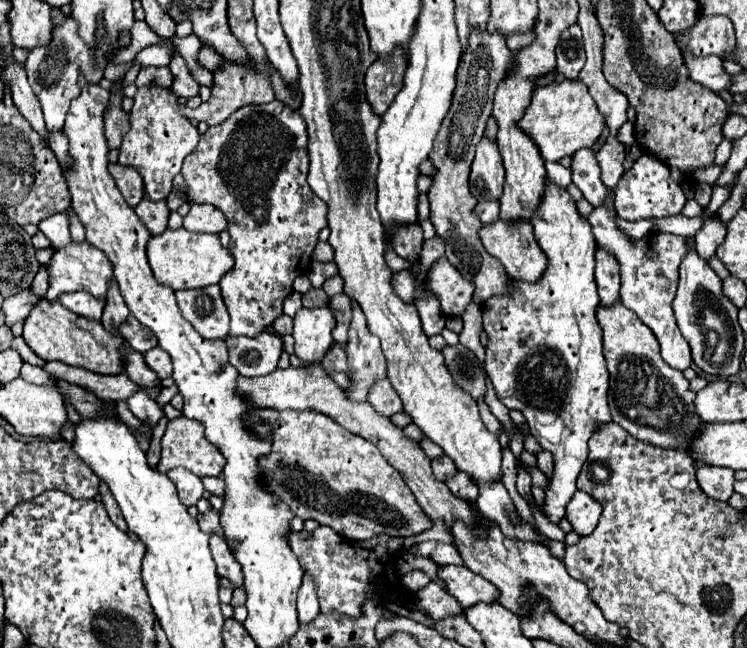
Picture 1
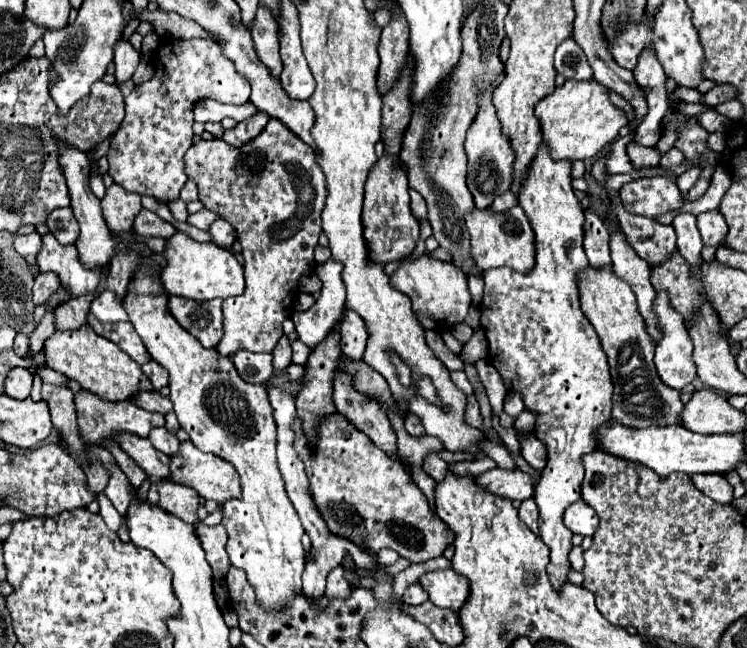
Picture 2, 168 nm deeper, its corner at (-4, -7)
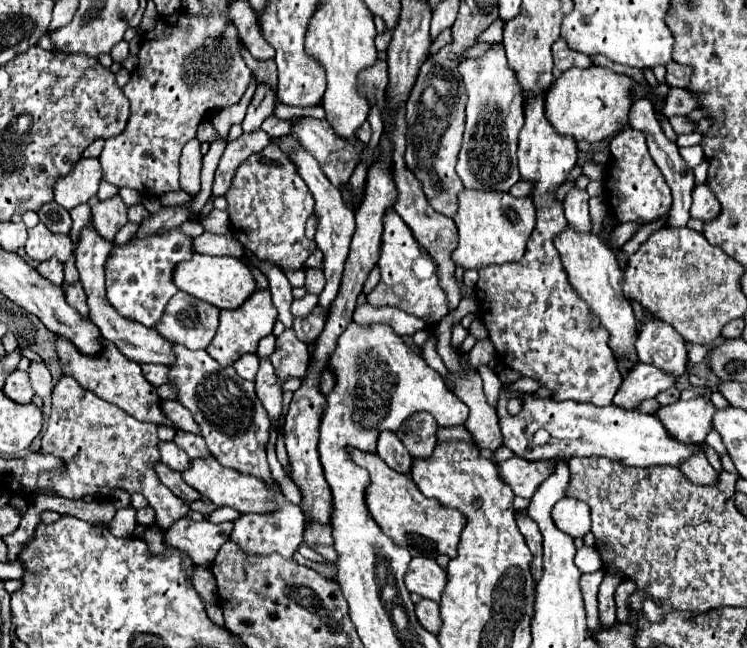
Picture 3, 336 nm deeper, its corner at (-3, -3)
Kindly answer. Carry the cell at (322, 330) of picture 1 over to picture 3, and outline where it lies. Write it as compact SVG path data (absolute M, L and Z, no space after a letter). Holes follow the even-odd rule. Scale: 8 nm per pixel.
M293 135L275 137L273 141L279 141L283 151L289 153L289 159L295 163L295 167L299 167L299 175L303 177L303 181L307 183L311 195L315 197L315 209L313 209L313 215L317 217L315 243L325 255L325 271L323 273L325 273L325 279L327 279L327 285L325 285L323 293L319 295L319 305L323 309L327 309L333 303L333 299L337 297L337 293L339 293L339 285L341 285L341 277L343 277L343 265L345 265L345 259L347 259L347 253L349 253L351 235L355 231L355 215L353 215L353 211L349 207L345 207L341 189L335 187L327 179L327 175L323 175L323 169L319 167L319 163L315 163L313 155L305 147L299 147L299 141Z

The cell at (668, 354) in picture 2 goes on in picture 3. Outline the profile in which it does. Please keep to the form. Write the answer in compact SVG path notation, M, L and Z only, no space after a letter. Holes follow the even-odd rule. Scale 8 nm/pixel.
M635 365L631 373L623 375L623 381L619 385L619 393L615 393L613 405L633 411L643 403L643 399L651 399L657 393L673 387L677 383L675 375L669 375L667 371L659 371L657 367L649 365Z

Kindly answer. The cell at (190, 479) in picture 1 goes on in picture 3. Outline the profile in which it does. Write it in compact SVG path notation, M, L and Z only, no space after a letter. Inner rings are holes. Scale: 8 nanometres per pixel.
M63 375L53 387L51 417L47 423L47 431L41 437L41 449L39 449L39 453L49 453L59 457L63 461L63 467L55 471L39 473L39 489L51 491L53 495L65 497L65 499L83 499L85 495L93 495L95 499L105 499L105 493L109 493L111 489L123 489L129 495L141 493L149 501L149 505L155 509L157 525L167 529L173 521L189 513L189 505L177 499L155 475L155 447L157 445L159 445L159 437L157 437L157 427L153 423L141 423L133 419L119 407L99 399L95 393L81 387L73 377Z

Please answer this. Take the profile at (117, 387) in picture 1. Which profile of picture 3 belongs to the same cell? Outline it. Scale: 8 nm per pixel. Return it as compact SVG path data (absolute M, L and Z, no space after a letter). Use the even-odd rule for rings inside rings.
M163 401L163 413L181 429L189 433L199 433L199 425L195 423L191 411L183 407L179 401Z

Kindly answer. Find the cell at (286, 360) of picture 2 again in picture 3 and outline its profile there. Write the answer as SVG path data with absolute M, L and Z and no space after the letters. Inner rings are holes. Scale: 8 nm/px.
M267 335L259 341L259 349L257 349L257 355L261 359L267 359L271 353L275 351L275 335Z

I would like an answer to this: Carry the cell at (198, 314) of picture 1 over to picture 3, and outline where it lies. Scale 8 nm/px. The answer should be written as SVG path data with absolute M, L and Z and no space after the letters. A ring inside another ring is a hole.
M177 291L169 299L165 313L155 329L171 343L179 343L195 351L205 349L211 343L217 331L217 323L217 307L201 303L185 291Z

